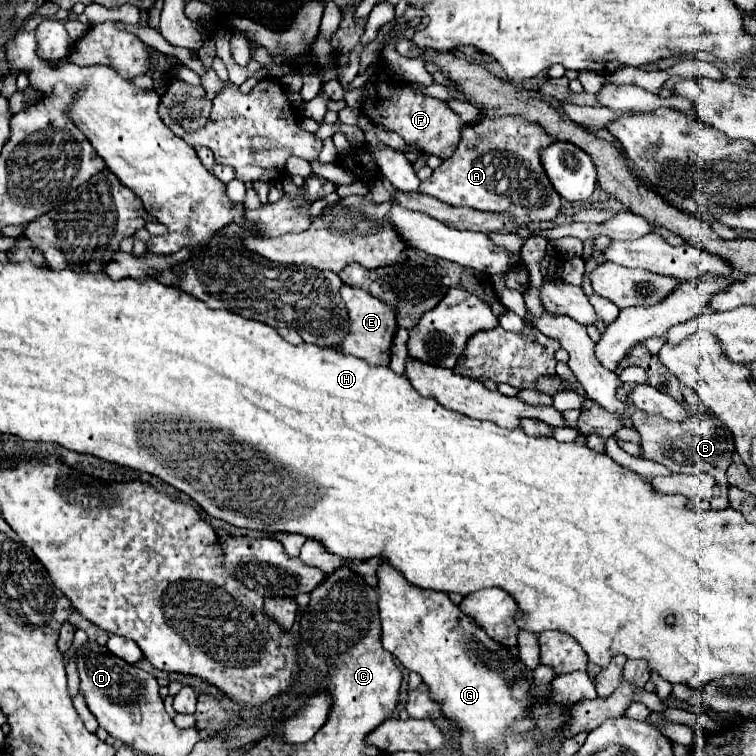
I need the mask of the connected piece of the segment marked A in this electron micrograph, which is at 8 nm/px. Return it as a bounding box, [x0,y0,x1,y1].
[420,114,560,224]

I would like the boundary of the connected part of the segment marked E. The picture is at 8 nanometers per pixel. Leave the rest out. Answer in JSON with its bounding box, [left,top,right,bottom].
[328,286,398,366]

